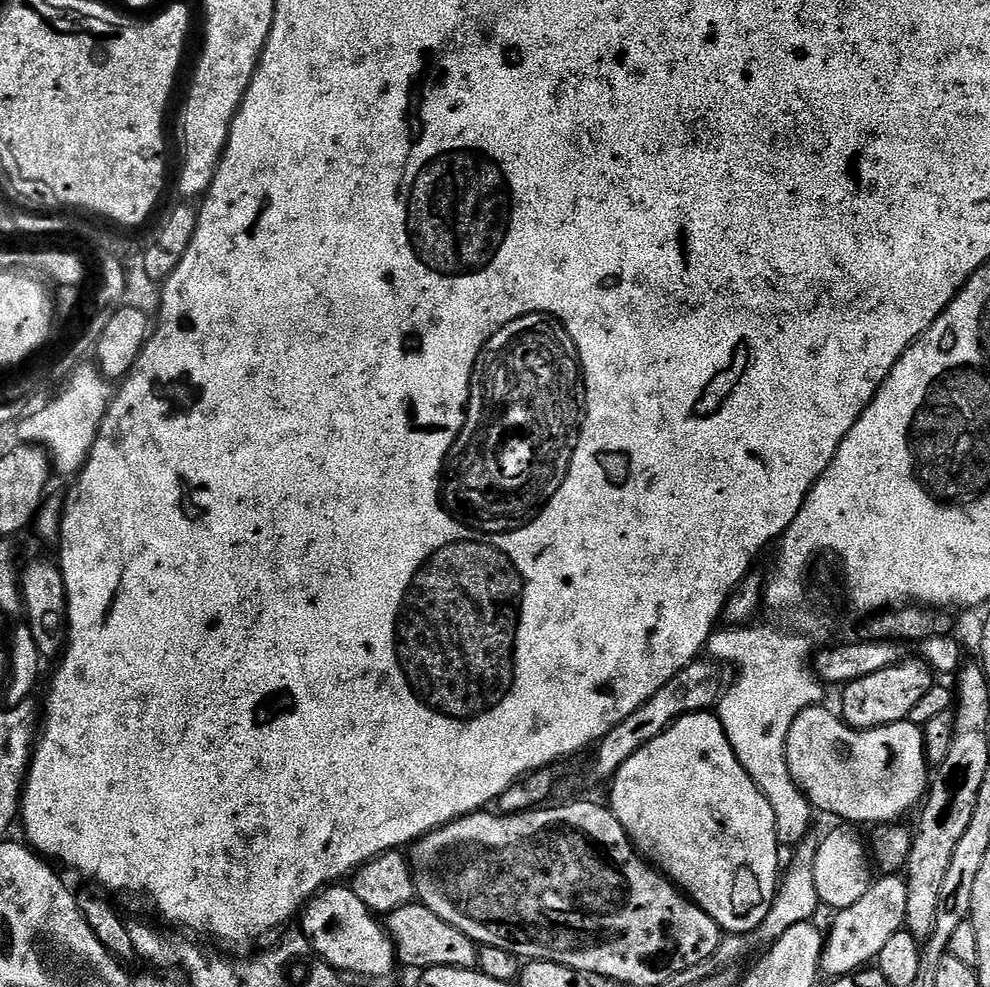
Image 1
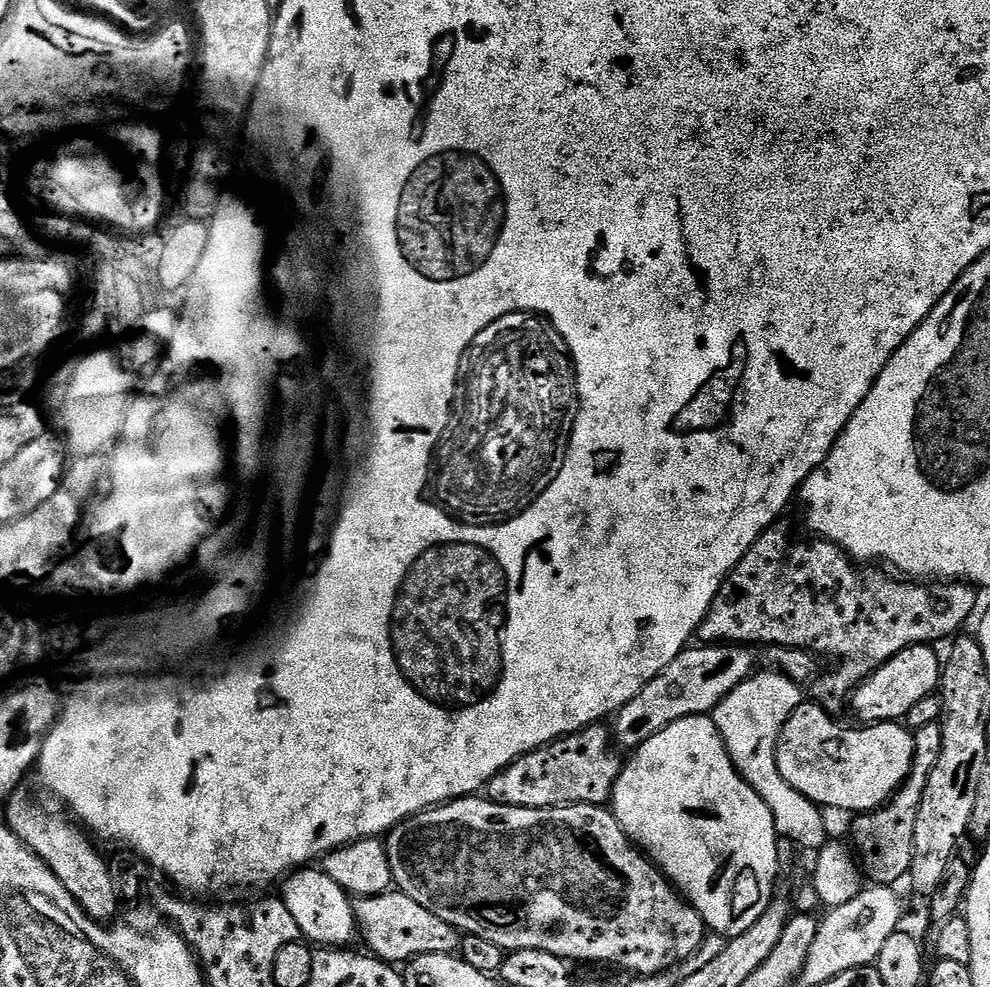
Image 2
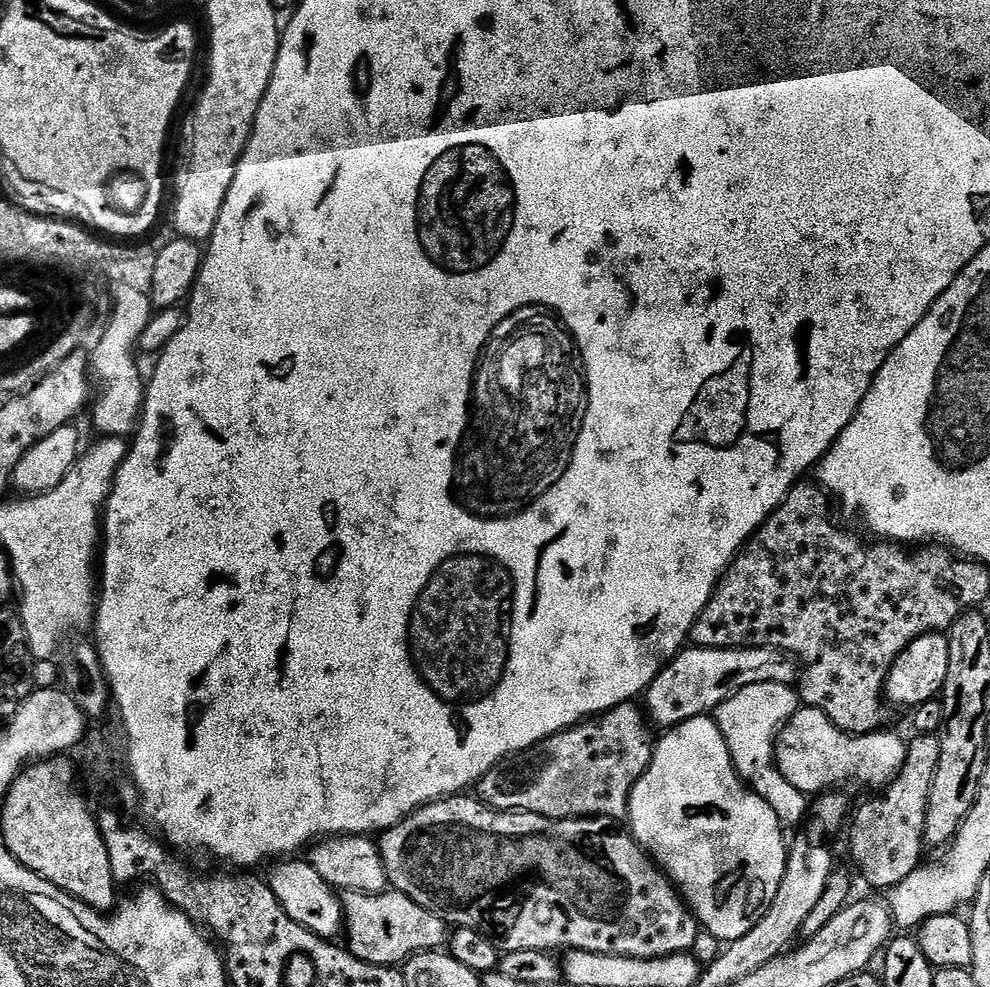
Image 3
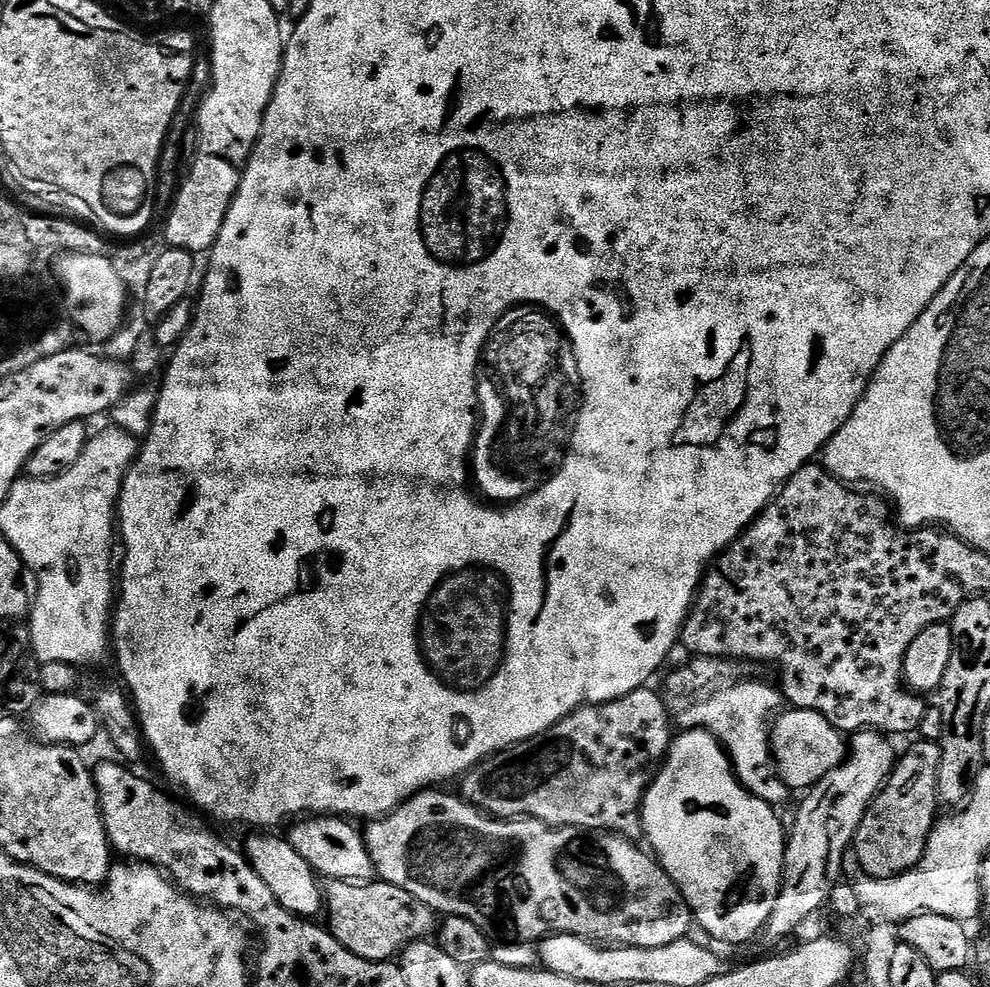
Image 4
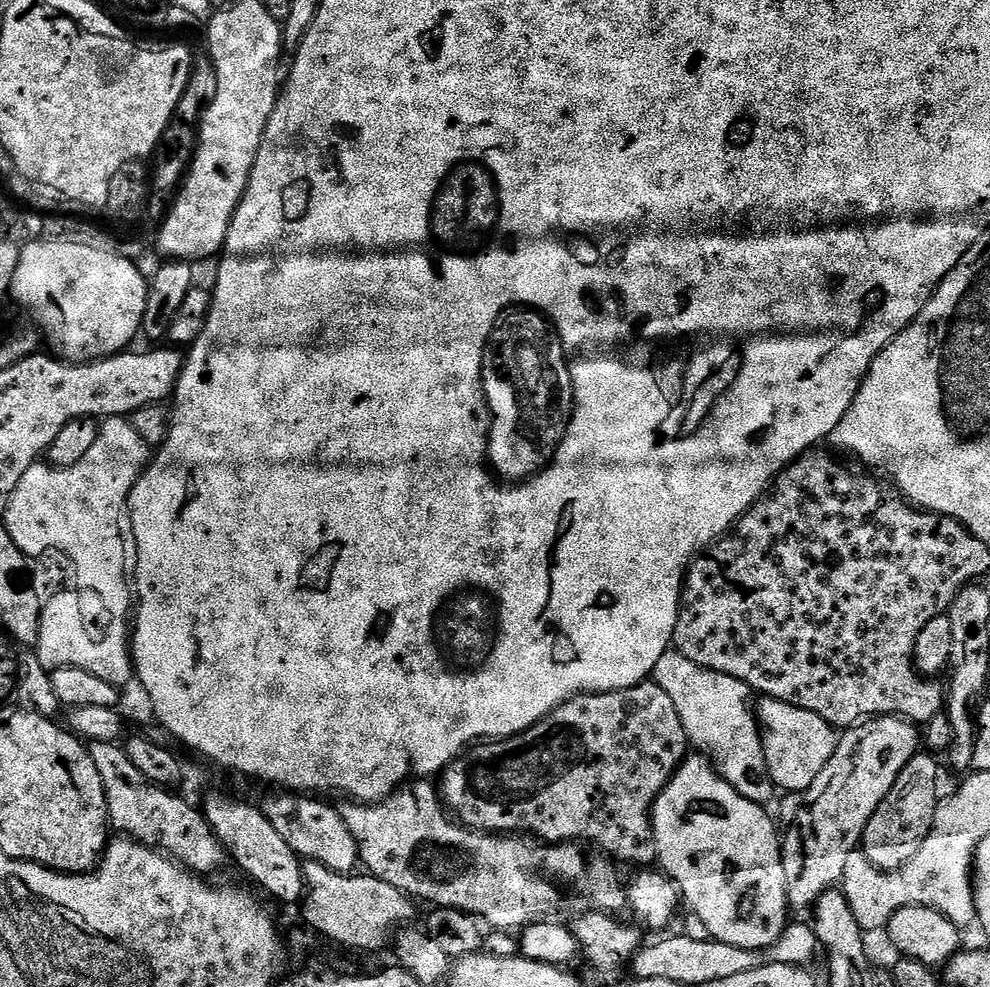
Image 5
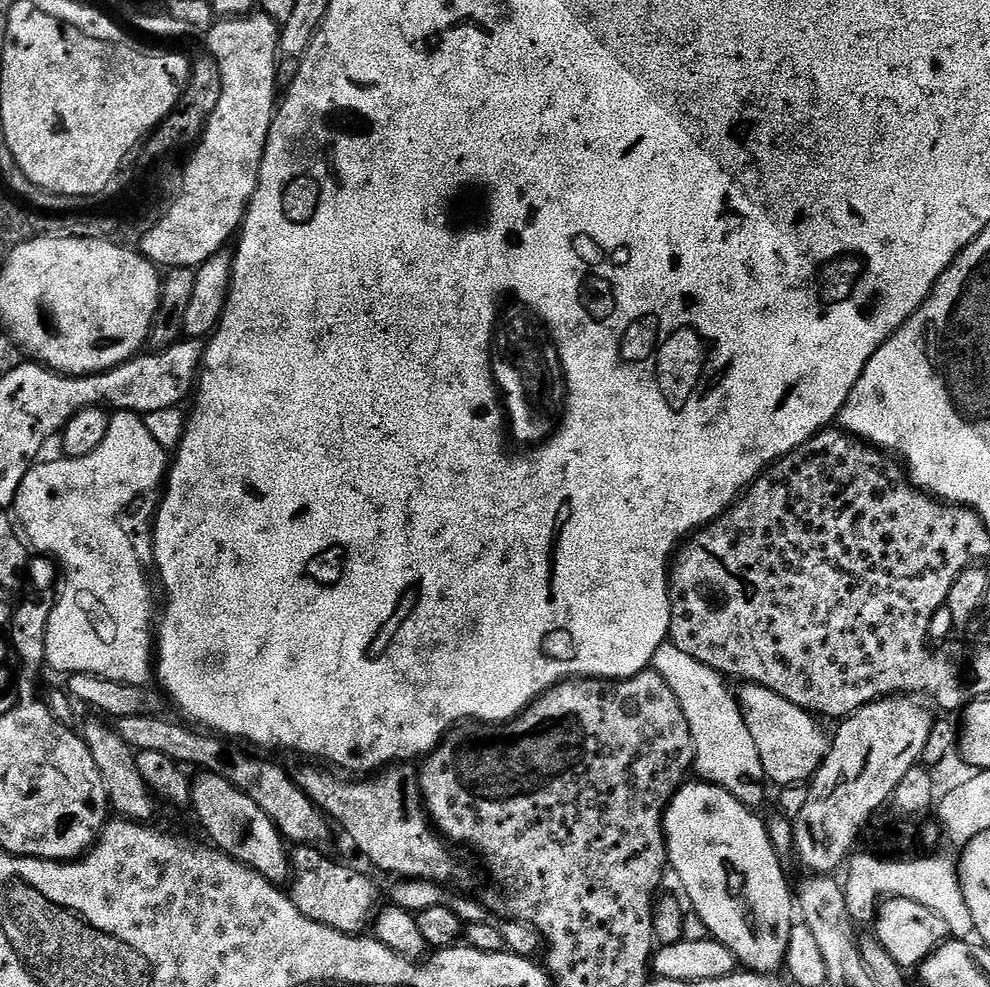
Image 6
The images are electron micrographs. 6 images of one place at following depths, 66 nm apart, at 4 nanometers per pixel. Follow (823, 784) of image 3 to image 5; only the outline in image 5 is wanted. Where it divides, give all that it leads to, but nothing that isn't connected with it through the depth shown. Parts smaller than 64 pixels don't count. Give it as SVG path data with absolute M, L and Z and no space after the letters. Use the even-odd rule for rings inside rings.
M769 696L763 697L755 705L756 719L760 725L760 737L766 754L766 766L773 785L784 792L807 792L814 778L826 770L826 762L834 758L837 729L826 723L818 714L790 706L781 700ZM761 703L761 704L760 704Z

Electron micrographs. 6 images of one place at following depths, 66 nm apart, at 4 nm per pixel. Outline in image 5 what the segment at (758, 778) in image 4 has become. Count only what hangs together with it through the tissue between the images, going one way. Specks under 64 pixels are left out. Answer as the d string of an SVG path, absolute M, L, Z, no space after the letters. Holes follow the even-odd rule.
M675 650L666 651L662 658L658 658L654 679L674 701L689 745L696 747L697 744L700 747L697 749L710 757L722 779L730 782L730 786L734 786L742 798L750 798L750 802L768 806L774 785L766 766L752 689L747 688L738 678L698 667L690 662L690 658Z

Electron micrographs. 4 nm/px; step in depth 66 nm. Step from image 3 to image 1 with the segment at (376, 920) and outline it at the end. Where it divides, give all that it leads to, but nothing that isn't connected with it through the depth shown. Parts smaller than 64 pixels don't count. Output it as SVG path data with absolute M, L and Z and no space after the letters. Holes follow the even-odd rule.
M413 902L398 910L387 913L386 931L396 948L396 958L401 965L415 970L426 968L470 968L478 964L478 945L462 930L450 926L450 922L442 922L434 910L425 904Z

